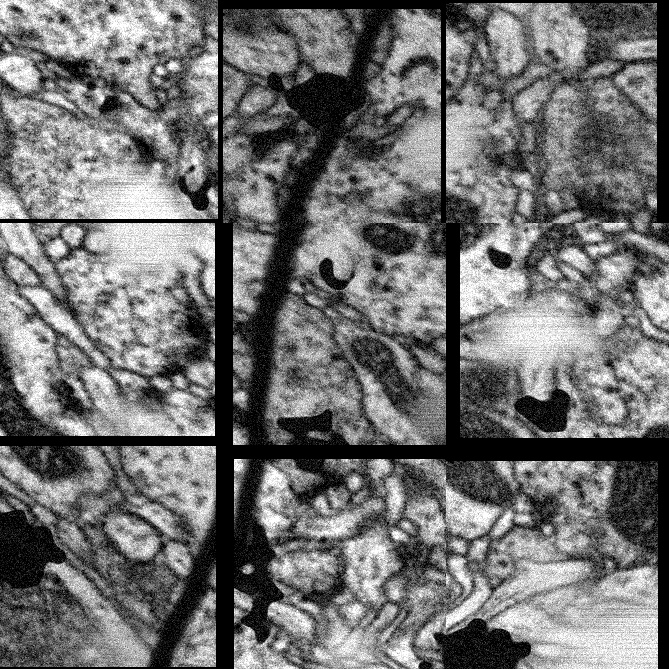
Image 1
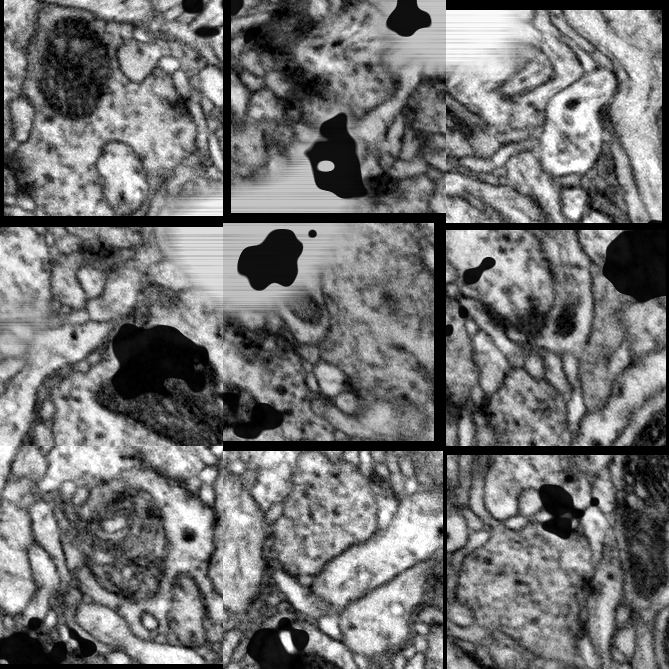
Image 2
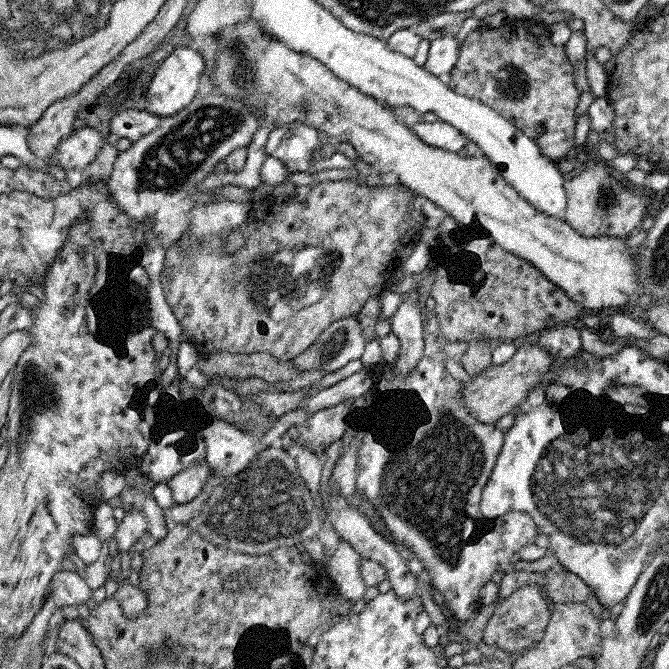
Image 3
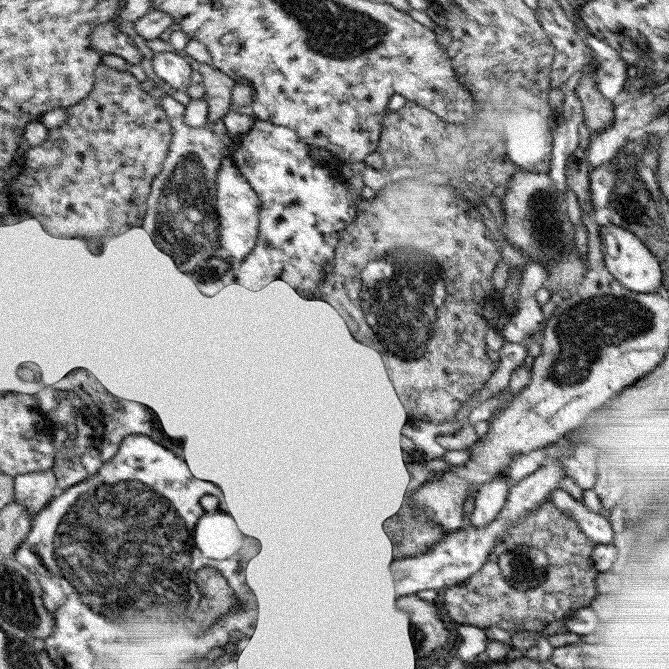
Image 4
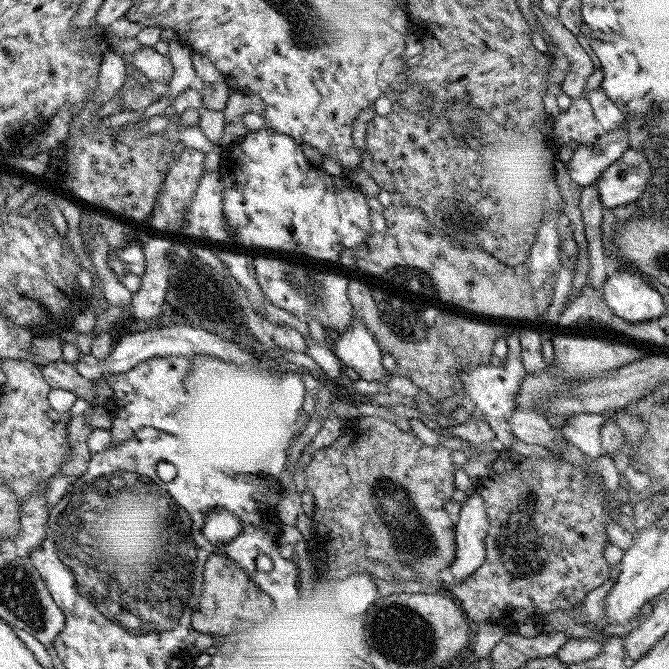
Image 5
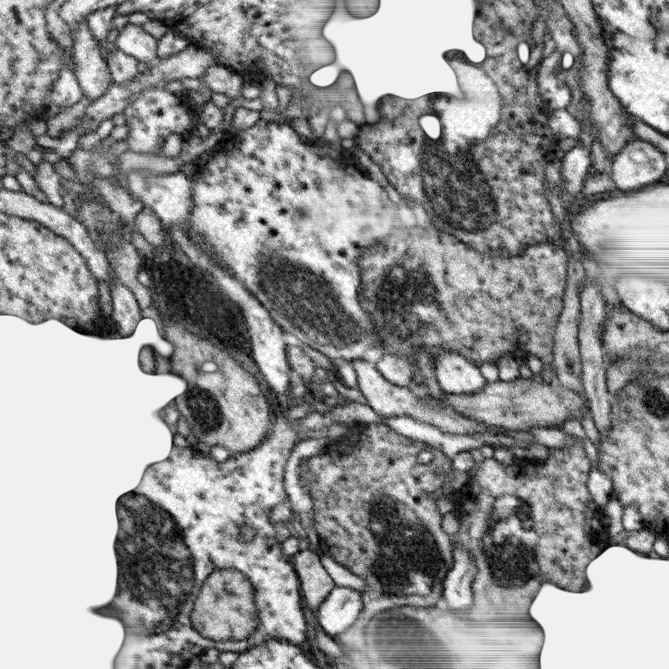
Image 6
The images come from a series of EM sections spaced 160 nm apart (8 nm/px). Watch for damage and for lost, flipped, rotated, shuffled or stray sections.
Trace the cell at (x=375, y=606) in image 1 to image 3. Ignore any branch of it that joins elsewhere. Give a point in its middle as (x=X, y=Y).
(x=5, y=359)

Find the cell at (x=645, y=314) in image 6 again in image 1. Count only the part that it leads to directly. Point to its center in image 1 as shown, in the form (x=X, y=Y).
(x=138, y=541)

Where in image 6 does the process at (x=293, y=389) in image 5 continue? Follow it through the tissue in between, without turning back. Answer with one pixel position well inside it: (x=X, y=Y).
(x=128, y=563)

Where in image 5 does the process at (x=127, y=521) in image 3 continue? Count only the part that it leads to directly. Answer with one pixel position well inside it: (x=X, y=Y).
(x=157, y=67)

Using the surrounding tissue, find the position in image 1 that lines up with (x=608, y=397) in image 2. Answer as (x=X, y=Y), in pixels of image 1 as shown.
(x=61, y=367)

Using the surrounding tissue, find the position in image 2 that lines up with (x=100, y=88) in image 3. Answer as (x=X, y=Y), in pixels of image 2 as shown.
(x=627, y=182)

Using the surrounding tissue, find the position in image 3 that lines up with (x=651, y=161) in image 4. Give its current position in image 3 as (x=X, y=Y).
(x=84, y=75)

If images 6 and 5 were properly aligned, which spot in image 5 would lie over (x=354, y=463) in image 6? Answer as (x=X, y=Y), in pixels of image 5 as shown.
(x=357, y=455)

